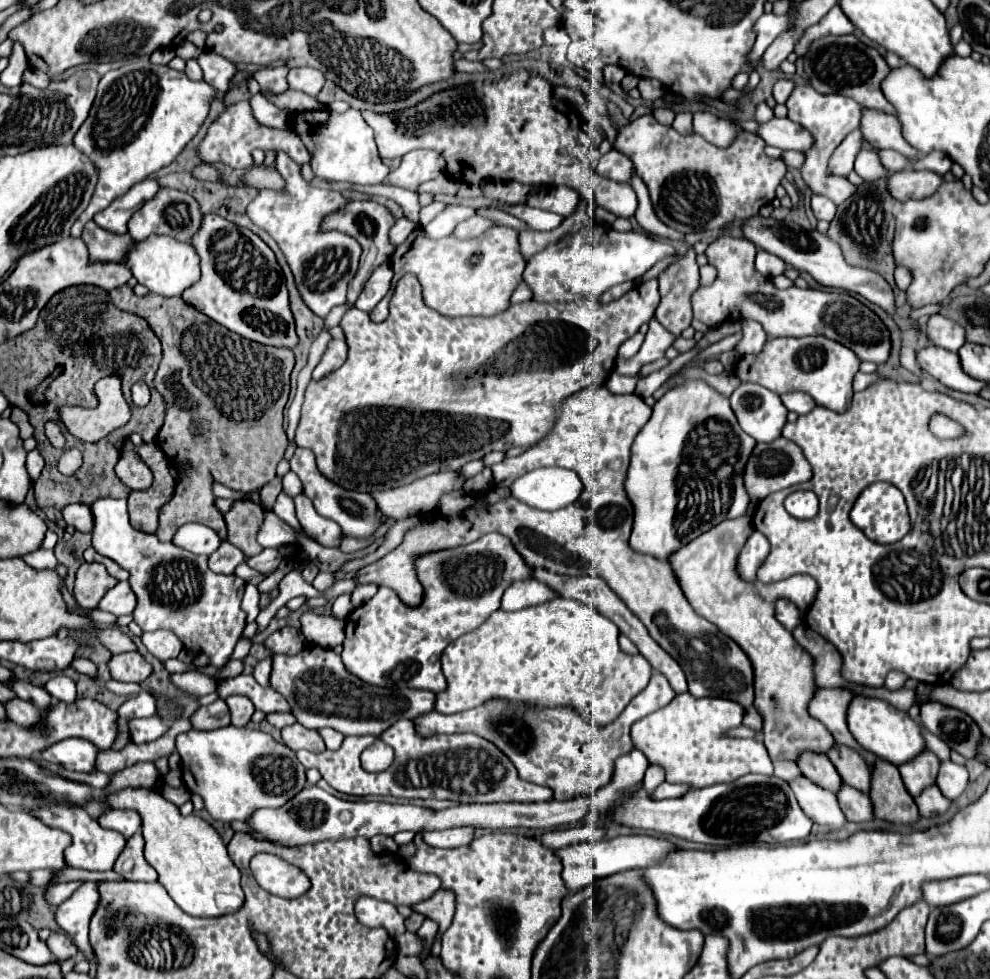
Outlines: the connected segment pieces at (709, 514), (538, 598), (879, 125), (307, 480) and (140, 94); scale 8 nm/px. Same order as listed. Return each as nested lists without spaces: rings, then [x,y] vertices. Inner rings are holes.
[[[687,380],[683,386],[669,390],[661,400],[657,400],[653,406],[653,416],[631,446],[631,462],[627,468],[625,492],[633,504],[633,524],[637,526],[637,532],[631,532],[631,548],[667,562],[671,552],[691,542],[695,536],[711,530],[727,518],[743,516],[747,510],[747,490],[741,472],[745,470],[755,444],[757,442],[739,428],[729,406],[729,398],[721,396],[701,380]],[[683,452],[685,482],[681,480]]]
[[[535,578],[531,580],[521,580],[511,584],[507,592],[503,594],[503,610],[519,610],[525,606],[539,606],[549,600],[555,600],[559,596],[555,590],[551,590],[545,582],[539,582]]]
[[[863,108],[859,128],[861,128],[863,138],[865,138],[875,150],[891,148],[891,150],[897,150],[897,152],[909,156],[911,162],[919,158],[919,154],[915,154],[915,148],[911,148],[911,146],[905,142],[903,134],[901,134],[901,124],[899,124],[897,116],[885,114],[885,112],[879,112],[879,110]]]
[[[295,448],[295,454],[293,458],[289,460],[291,464],[291,470],[301,478],[303,482],[303,492],[311,498],[315,510],[325,516],[325,518],[331,518],[335,520],[341,530],[345,532],[345,536],[353,536],[353,538],[367,538],[371,536],[377,528],[379,528],[379,522],[377,522],[377,504],[375,500],[369,496],[369,494],[363,494],[363,492],[353,492],[353,490],[343,490],[339,484],[331,482],[329,478],[325,478],[319,470],[317,470],[317,464],[315,464],[315,456],[311,450],[305,450],[305,448]]]
[[[135,60],[121,66],[119,70],[107,72],[99,82],[97,98],[93,102],[89,118],[83,122],[83,126],[77,130],[73,138],[73,144],[81,152],[85,152],[93,160],[93,164],[97,164],[99,182],[91,198],[91,204],[73,224],[71,236],[81,236],[83,224],[87,224],[87,220],[91,220],[99,210],[107,208],[111,200],[123,196],[135,182],[141,182],[149,174],[171,164],[205,122],[213,98],[215,98],[215,90],[205,80],[191,80],[185,72],[171,70],[169,66],[157,66],[151,64],[149,60]]]

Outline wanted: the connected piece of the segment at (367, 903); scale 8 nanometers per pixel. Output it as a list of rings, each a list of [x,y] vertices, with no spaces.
[[[359,896],[355,902],[355,916],[369,928],[385,928],[391,938],[401,936],[401,914],[391,902]]]

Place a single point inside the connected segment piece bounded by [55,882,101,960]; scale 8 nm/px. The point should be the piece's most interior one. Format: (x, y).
(73, 916)

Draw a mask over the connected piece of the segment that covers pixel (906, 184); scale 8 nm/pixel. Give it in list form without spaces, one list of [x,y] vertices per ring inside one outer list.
[[[901,170],[889,176],[887,190],[889,194],[899,200],[907,202],[911,198],[925,198],[935,192],[943,184],[943,178],[935,172],[919,172],[919,170]]]

